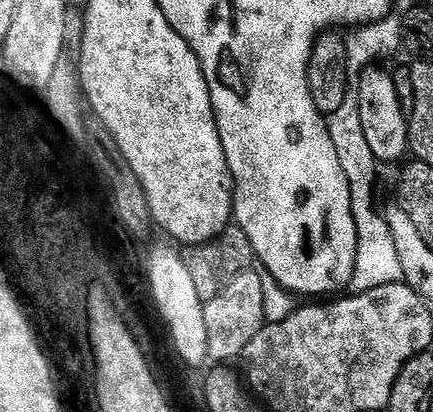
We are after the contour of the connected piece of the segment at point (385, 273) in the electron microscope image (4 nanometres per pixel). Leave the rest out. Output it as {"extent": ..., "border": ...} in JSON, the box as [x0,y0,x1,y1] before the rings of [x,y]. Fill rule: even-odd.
{"extent":[328,103,402,294],"border":[[[347,103],[340,111],[329,114],[328,128],[332,135],[332,147],[336,147],[336,156],[340,159],[340,167],[344,167],[344,175],[350,184],[352,195],[352,215],[356,219],[356,263],[348,282],[351,294],[372,291],[376,287],[396,285],[402,281],[400,271],[400,255],[396,255],[396,239],[392,239],[392,231],[388,227],[385,216],[378,213],[378,205],[374,202],[374,184],[378,181],[380,163],[372,155],[372,147],[368,147],[368,139],[364,139],[364,127],[360,127],[358,106]]]}

